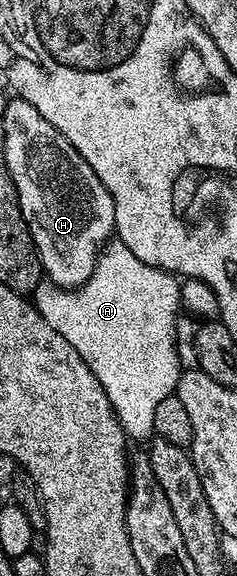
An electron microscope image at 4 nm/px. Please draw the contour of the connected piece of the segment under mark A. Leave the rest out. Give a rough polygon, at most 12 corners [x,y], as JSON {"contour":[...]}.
{"contour":[[103,244],[33,302],[119,426],[155,435],[181,366],[180,280]]}

